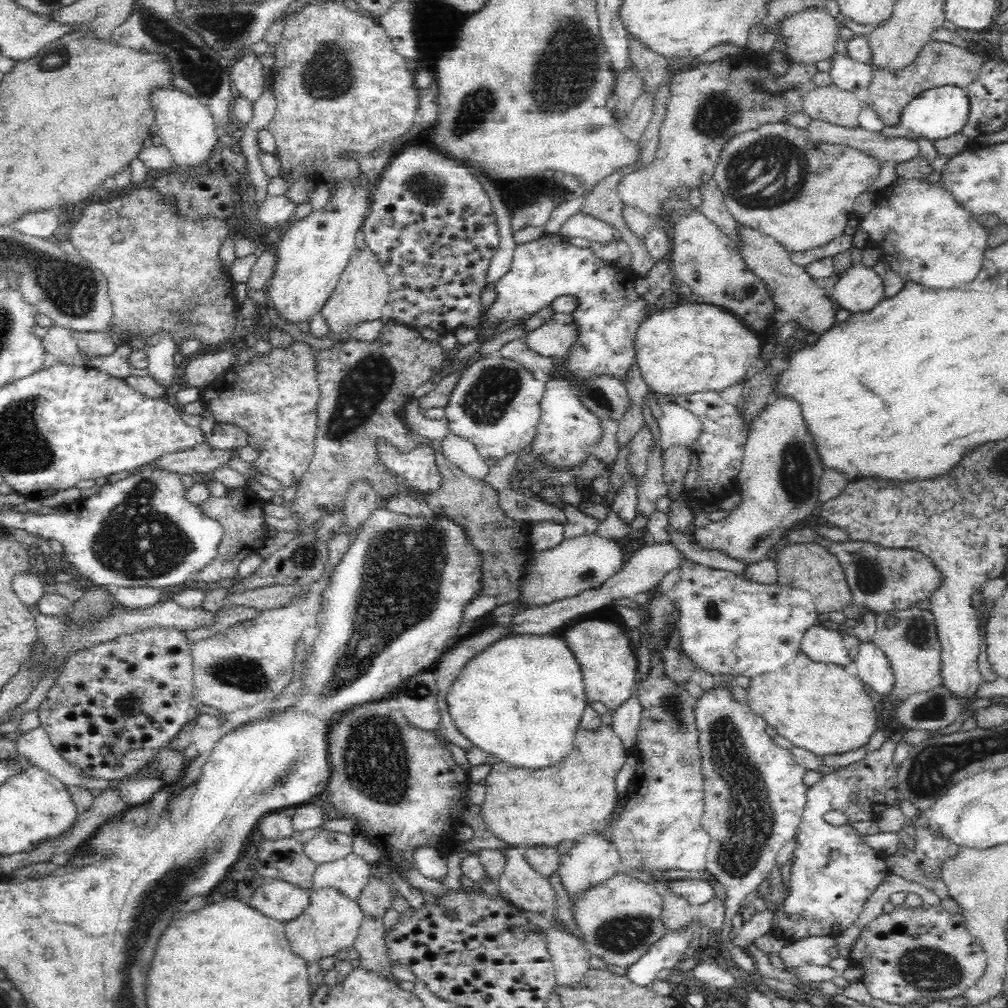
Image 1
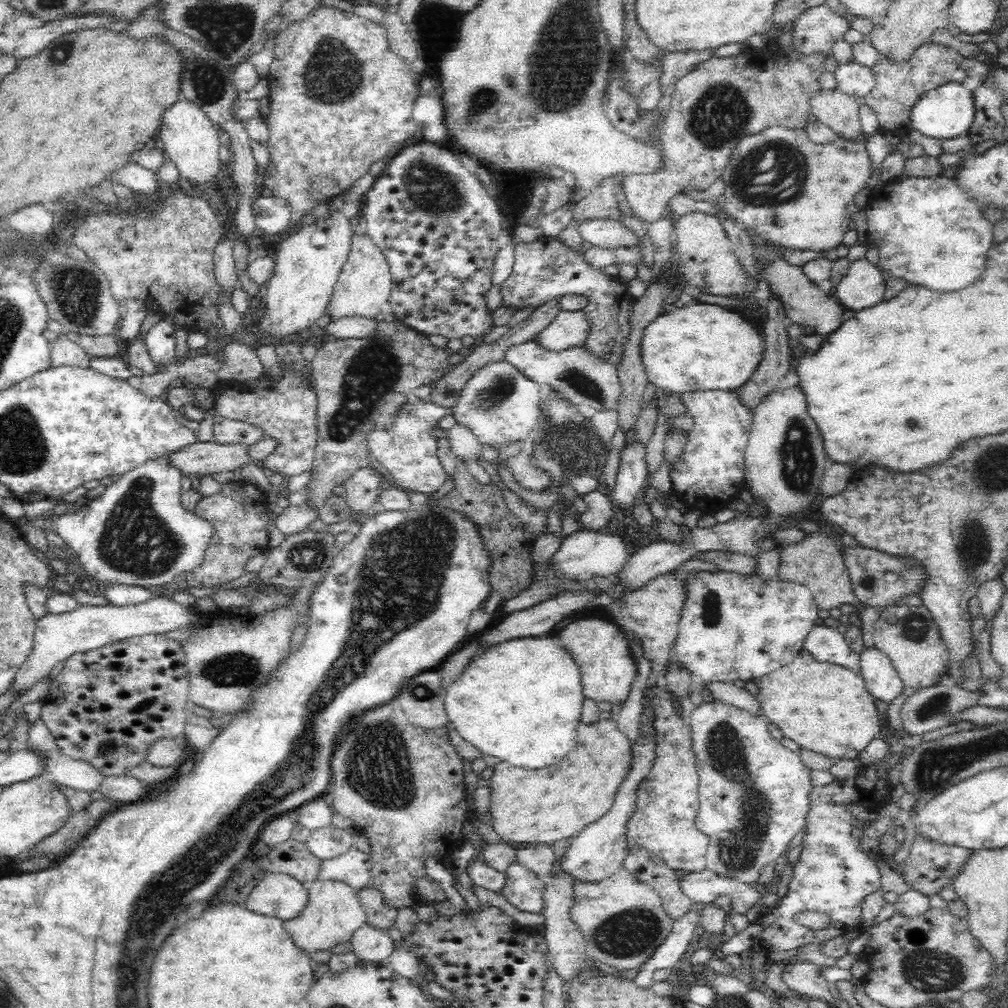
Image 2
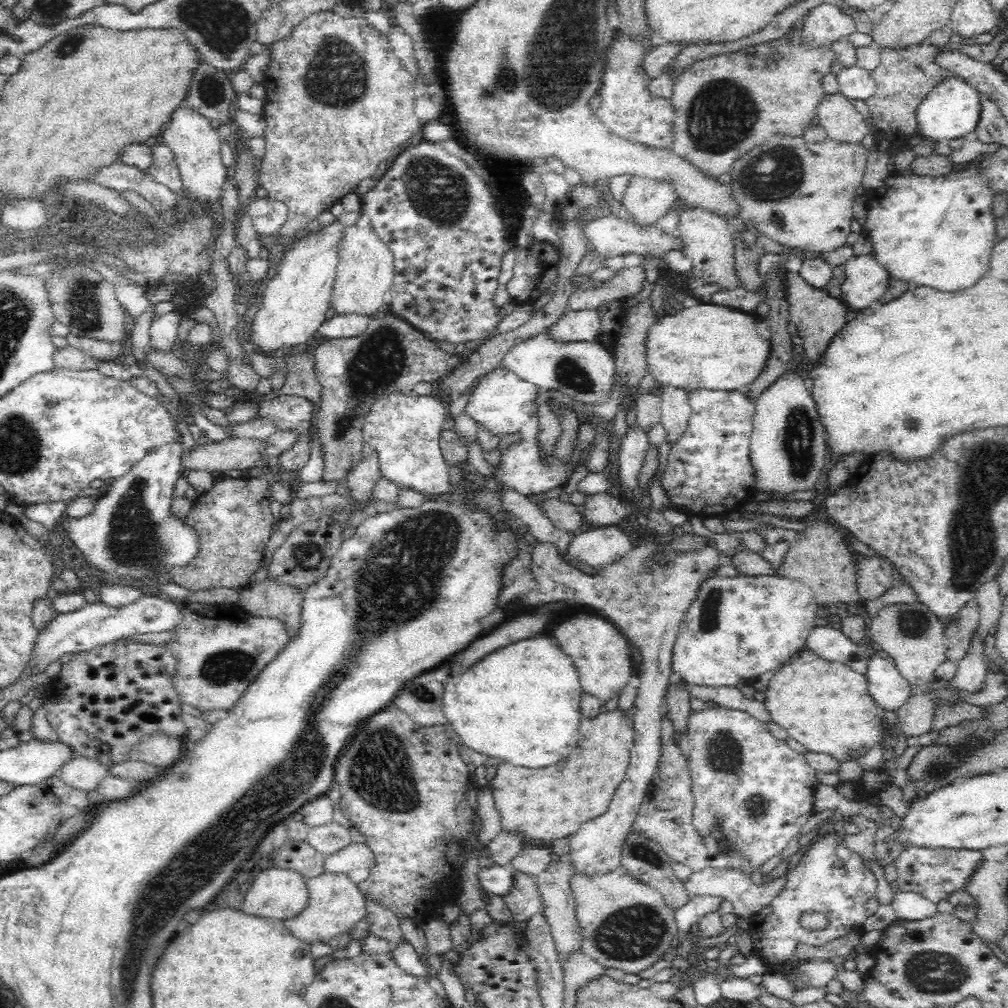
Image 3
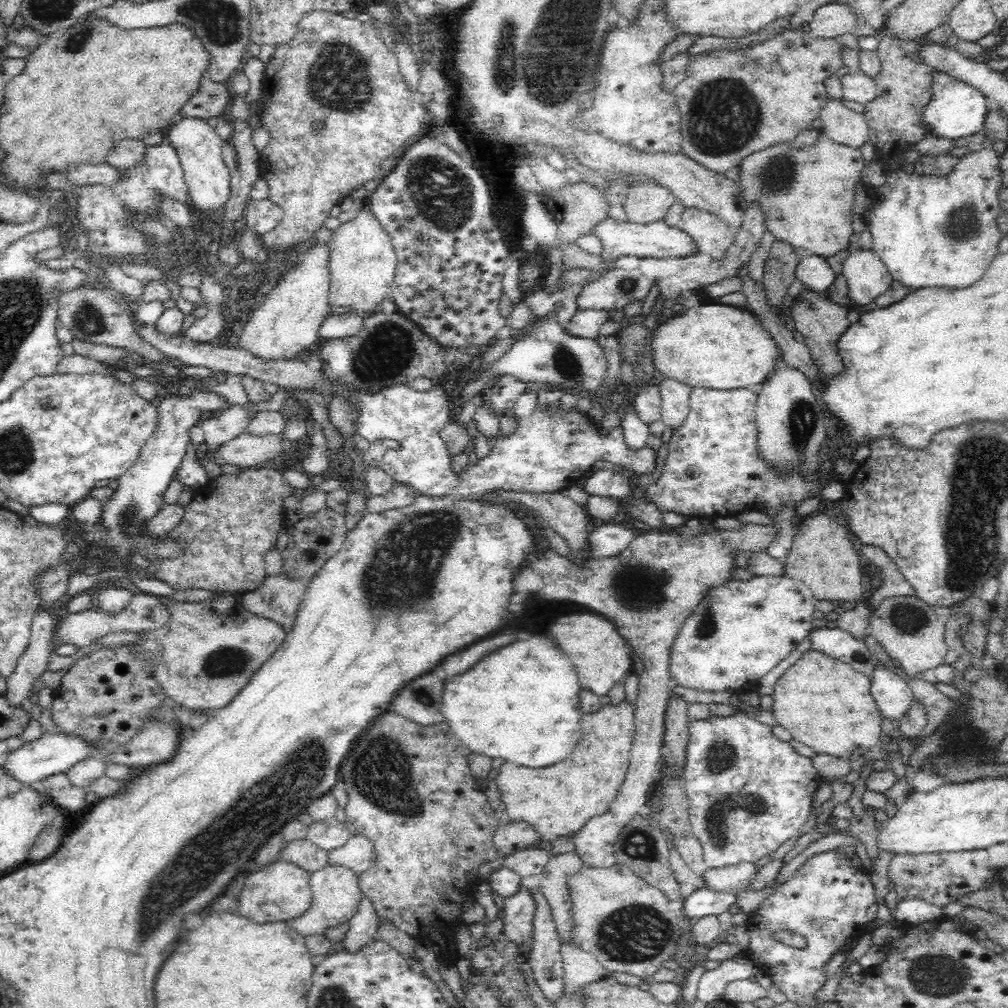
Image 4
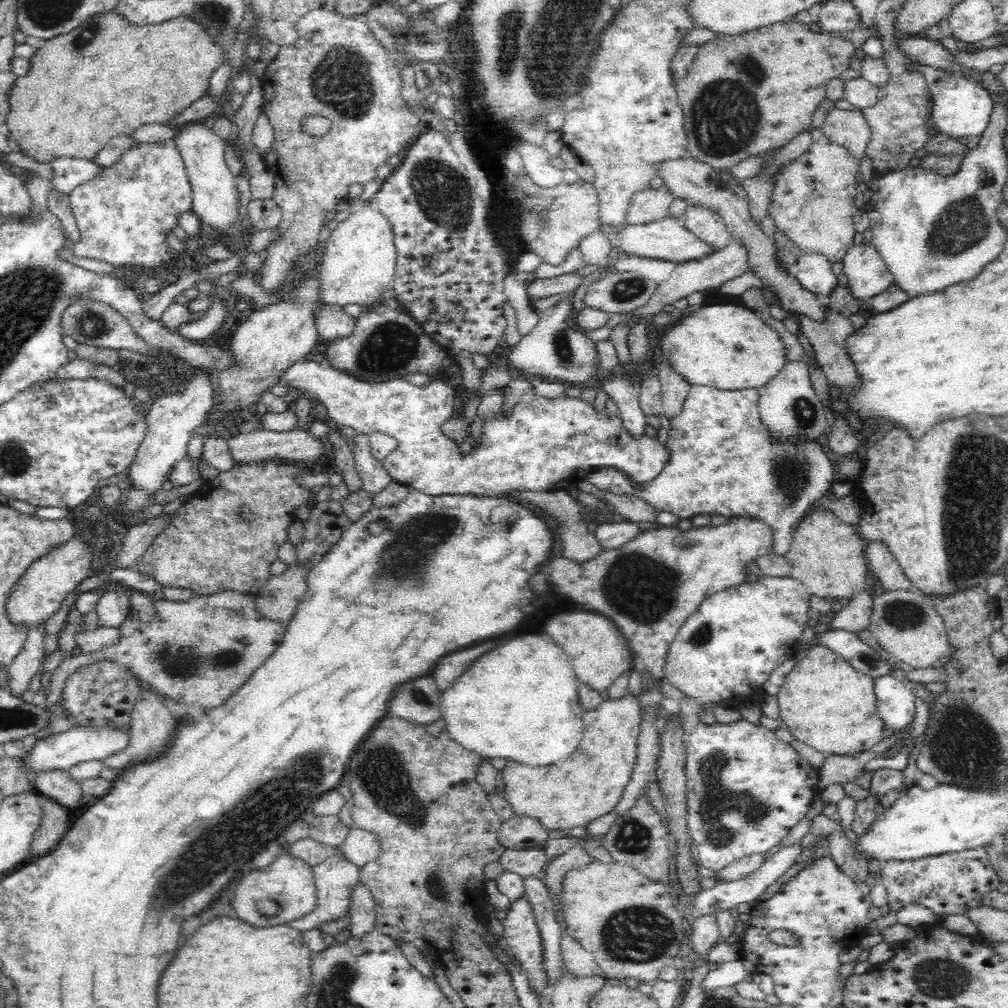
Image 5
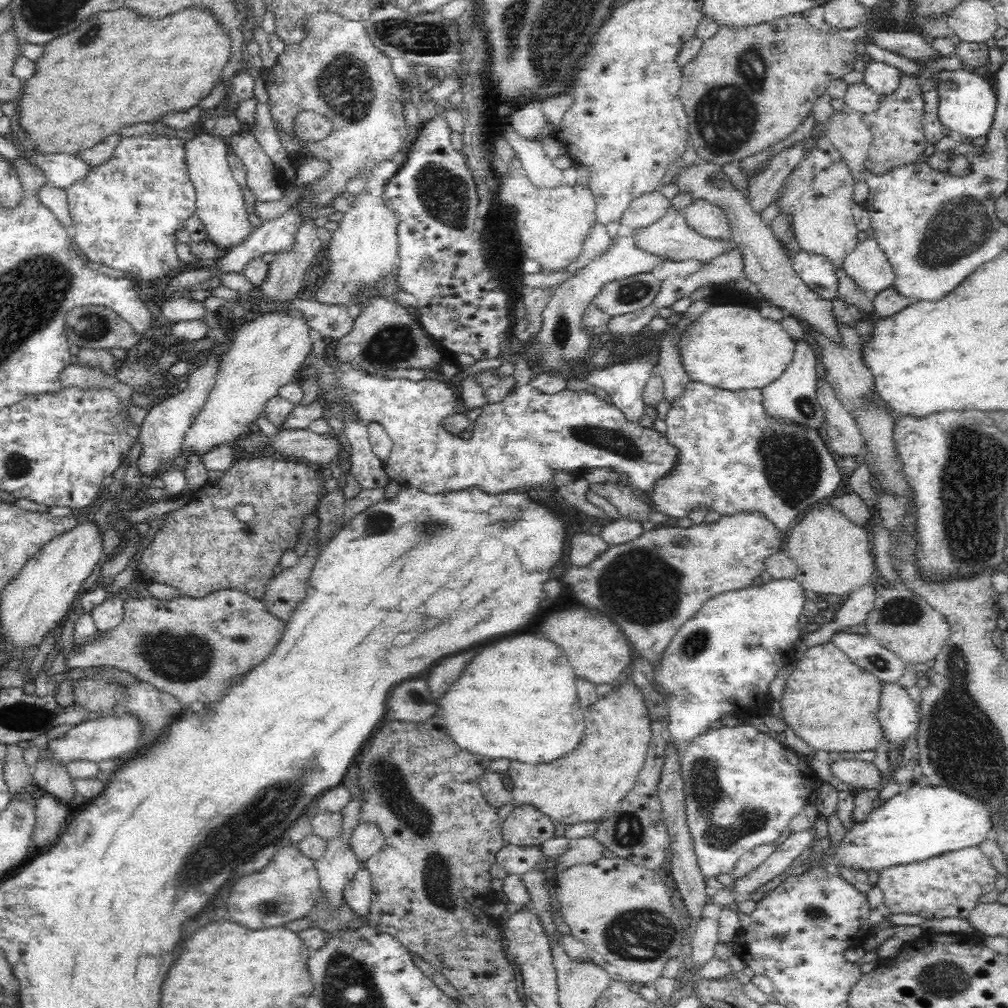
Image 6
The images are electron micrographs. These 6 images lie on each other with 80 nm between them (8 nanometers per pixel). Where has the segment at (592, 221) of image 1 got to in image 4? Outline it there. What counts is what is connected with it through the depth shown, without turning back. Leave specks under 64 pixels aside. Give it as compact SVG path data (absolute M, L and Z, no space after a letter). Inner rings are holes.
M612 218L600 222L594 228L596 234L604 244L604 253L601 257L610 261L624 256L639 256L640 258L686 258L696 255L700 251L695 239L679 227L674 227L668 222L661 220L650 224L637 225L626 222L616 222Z

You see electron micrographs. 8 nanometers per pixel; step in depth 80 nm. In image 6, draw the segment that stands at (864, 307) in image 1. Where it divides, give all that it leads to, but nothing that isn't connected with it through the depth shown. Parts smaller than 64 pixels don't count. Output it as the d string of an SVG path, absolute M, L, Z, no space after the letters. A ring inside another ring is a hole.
M875 238L862 240L848 253L843 269L864 293L873 296L892 286L892 265Z

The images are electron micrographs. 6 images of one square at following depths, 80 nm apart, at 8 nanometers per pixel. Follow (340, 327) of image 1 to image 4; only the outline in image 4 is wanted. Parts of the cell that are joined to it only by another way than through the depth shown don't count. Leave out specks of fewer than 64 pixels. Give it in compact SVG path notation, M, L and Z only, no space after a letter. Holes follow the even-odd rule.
M367 206L361 208L356 217L348 222L342 223L328 241L328 303L334 307L349 307L352 313L364 316L379 309L382 300L389 297L391 282L394 280L397 256L391 244L390 236L384 225L374 216L373 211Z

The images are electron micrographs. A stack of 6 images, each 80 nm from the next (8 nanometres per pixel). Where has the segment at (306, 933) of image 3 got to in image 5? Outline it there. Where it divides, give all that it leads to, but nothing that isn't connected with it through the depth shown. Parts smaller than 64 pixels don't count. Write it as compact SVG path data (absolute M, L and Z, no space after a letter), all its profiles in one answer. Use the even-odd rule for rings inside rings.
M340 845L328 846L328 851L329 853L325 859L320 861L320 864L313 866L317 896L317 904L314 910L301 919L293 920L287 924L288 927L299 931L301 934L306 931L316 930L320 924L348 913L347 910L349 909L352 887L359 881L359 870L361 868L352 863L352 861L344 855L344 851L340 849Z

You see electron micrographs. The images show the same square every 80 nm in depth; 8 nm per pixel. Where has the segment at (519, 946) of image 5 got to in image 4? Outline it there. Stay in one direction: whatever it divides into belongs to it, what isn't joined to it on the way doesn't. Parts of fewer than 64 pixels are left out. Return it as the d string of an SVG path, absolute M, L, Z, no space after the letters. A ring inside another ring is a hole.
M524 885L520 886L514 894L514 896L504 899L504 930L503 930L503 936L505 936L505 939L508 943L512 943L515 948L515 953L518 957L522 958L525 963L528 963L528 960L530 960L530 954L532 954L532 934L534 933L534 926L533 926L533 916L535 915L535 904L533 899L531 898L531 894L529 893L529 889L526 888Z

